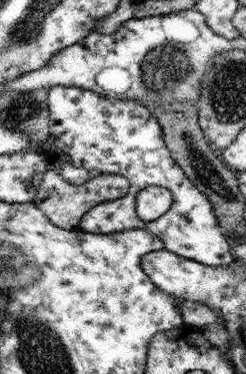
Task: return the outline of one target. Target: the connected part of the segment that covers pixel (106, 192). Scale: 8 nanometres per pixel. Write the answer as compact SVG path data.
M48 170L39 188L39 193L32 201L38 205L53 224L64 229L79 230L81 220L87 212L102 202L120 199L128 194L131 182L119 175L101 175L89 179L87 183L71 184L59 172Z

